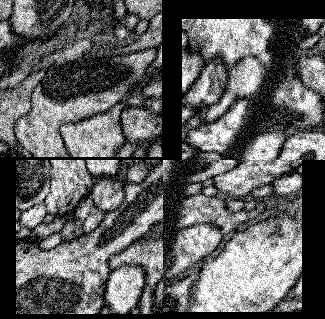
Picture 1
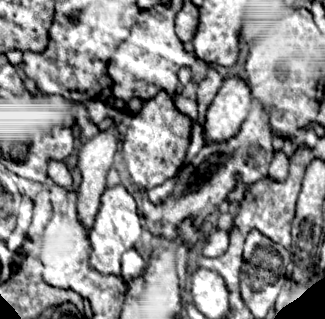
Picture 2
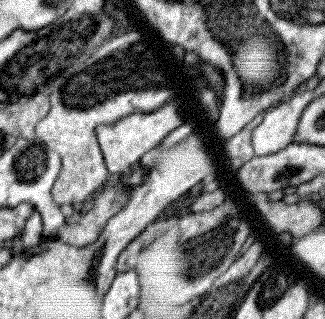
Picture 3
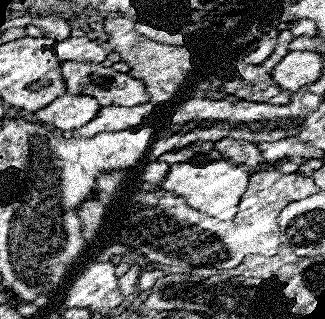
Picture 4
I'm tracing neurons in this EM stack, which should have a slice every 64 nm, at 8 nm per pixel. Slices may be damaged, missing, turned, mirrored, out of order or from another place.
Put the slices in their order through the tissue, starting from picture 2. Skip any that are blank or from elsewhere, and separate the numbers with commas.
2, 1, 4, 3

